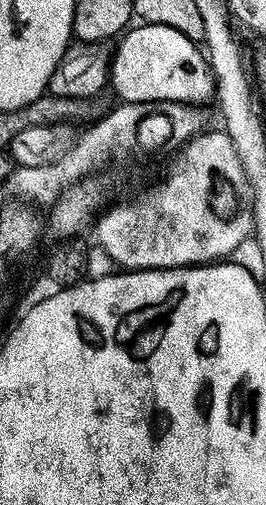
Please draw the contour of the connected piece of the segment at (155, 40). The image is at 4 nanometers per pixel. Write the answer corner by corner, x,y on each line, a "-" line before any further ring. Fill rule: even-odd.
137,23
129,27
119,37
116,52
110,56
110,88
120,95
119,99
126,104
143,106
143,104
156,104
167,102
169,104
200,104
202,100
211,99
214,94
214,77
209,68
205,53
201,45
195,40
186,38
178,30
170,26
157,24

